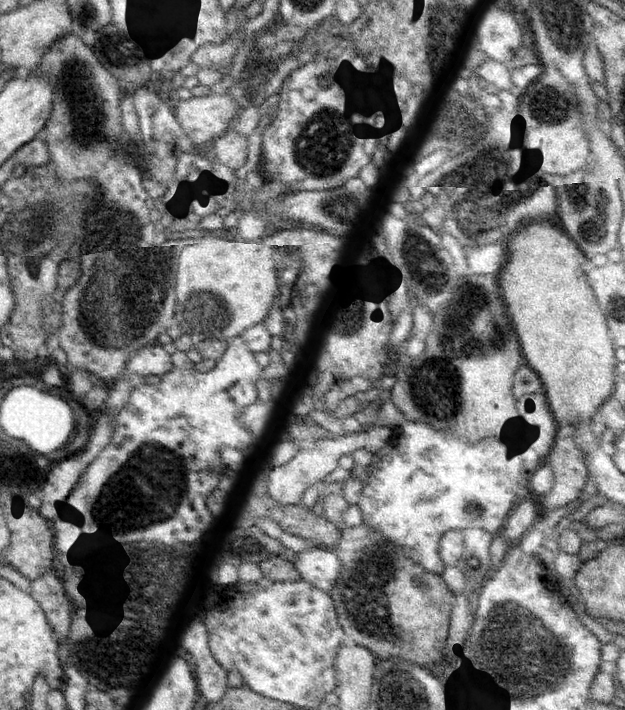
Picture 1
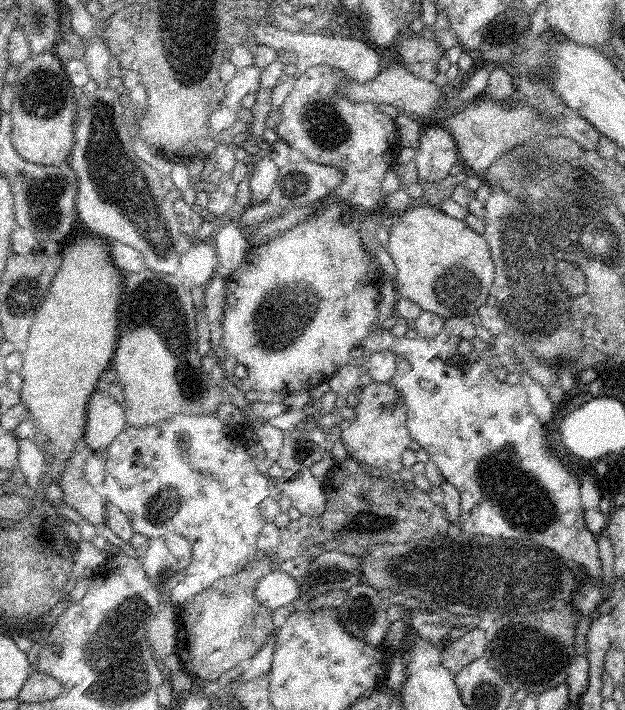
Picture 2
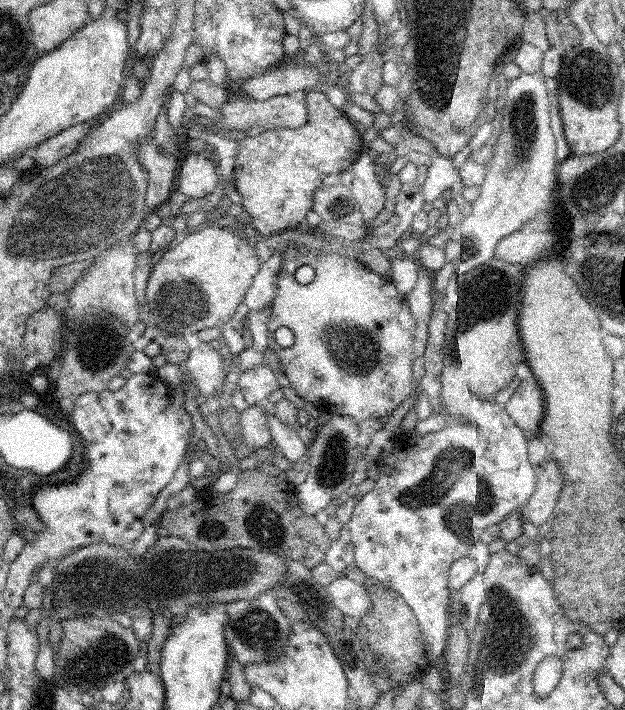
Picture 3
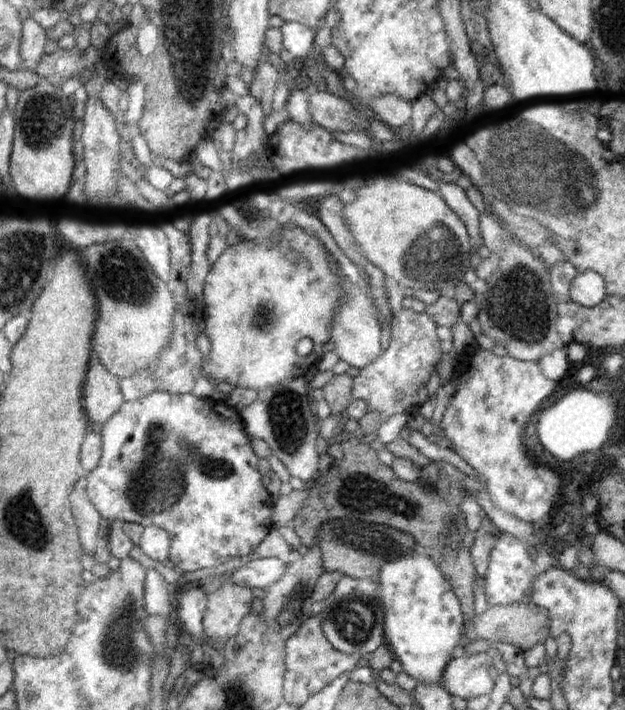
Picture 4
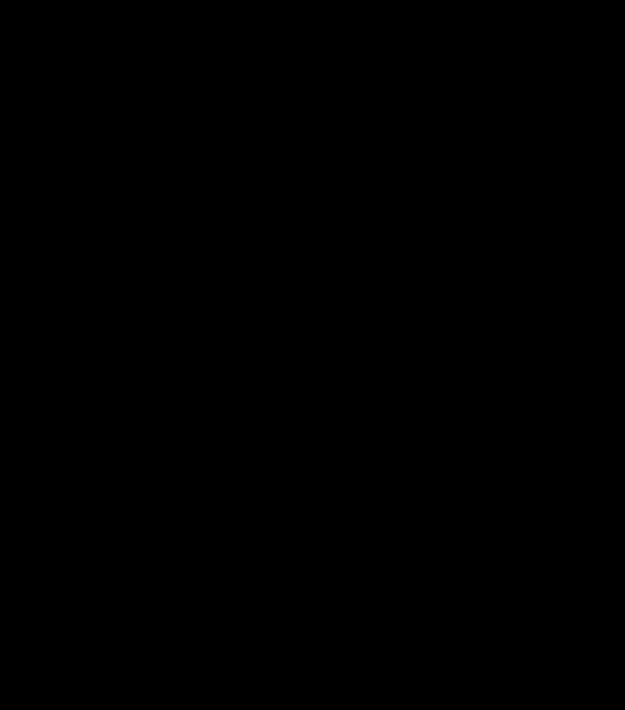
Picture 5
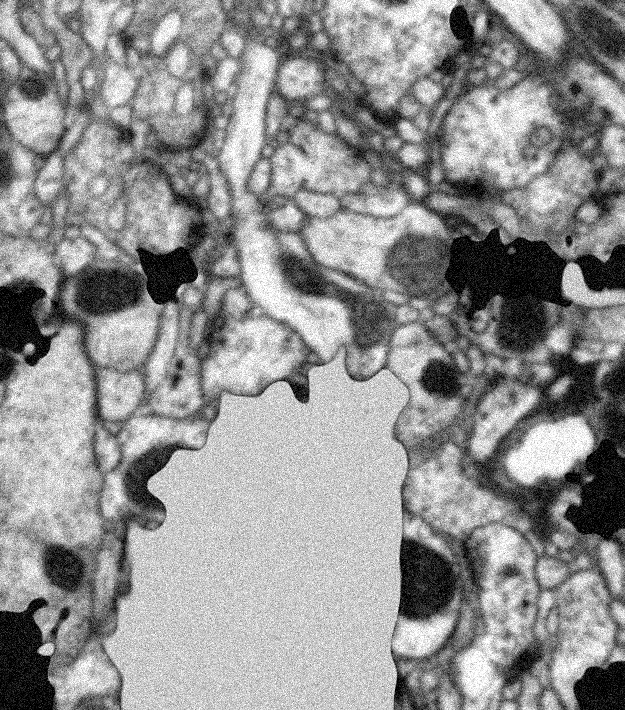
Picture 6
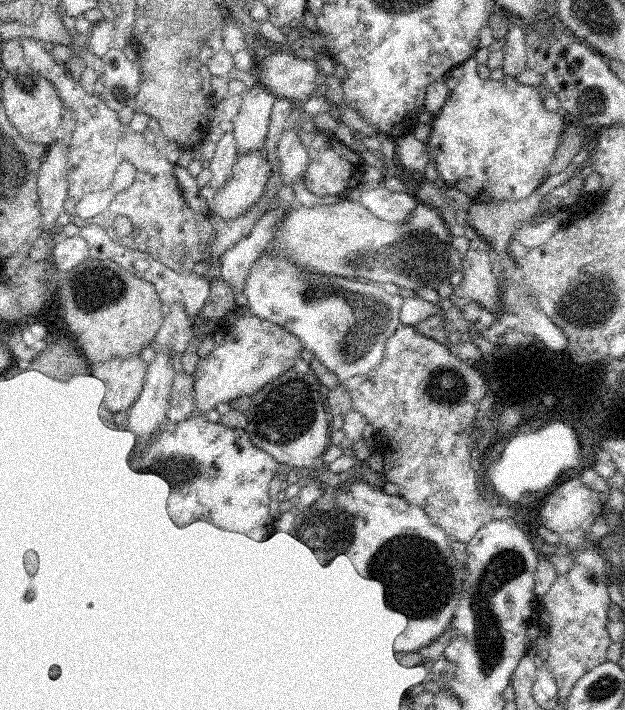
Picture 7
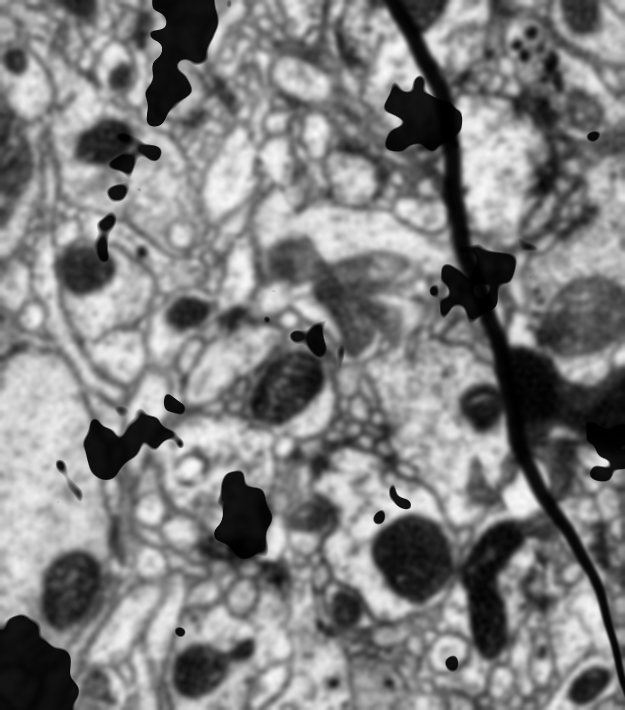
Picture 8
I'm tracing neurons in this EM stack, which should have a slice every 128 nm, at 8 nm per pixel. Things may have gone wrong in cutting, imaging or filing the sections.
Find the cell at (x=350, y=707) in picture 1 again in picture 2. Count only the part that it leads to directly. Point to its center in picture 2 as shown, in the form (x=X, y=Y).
(x=254, y=697)

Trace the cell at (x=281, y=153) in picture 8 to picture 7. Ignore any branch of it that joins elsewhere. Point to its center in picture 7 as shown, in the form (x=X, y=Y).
(x=247, y=179)

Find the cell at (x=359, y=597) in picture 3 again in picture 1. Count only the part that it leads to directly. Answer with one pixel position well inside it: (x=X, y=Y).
(x=320, y=567)

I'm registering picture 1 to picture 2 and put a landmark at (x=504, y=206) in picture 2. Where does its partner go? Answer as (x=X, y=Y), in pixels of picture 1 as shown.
(x=125, y=224)

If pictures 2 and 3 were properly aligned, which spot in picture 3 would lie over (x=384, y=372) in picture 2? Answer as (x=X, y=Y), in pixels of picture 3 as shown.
(x=248, y=396)

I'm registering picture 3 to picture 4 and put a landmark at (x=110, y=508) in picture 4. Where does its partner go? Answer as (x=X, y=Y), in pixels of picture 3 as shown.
(x=512, y=503)

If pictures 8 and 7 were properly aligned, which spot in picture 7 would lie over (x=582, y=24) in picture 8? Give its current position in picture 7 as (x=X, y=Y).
(x=588, y=4)

